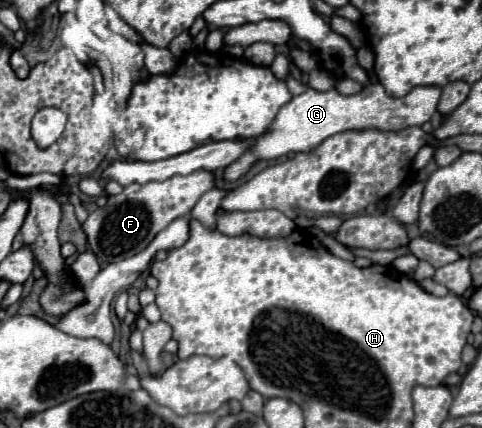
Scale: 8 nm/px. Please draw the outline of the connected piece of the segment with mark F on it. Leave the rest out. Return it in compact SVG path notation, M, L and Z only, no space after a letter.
M195 171L195 175L185 177L175 175L167 181L155 181L147 185L131 183L119 195L109 197L107 205L95 209L81 225L83 233L89 239L89 249L101 263L115 263L137 255L173 219L189 215L199 197L209 189L213 189L213 175L209 171Z

